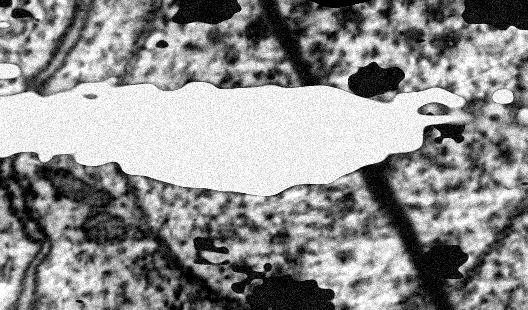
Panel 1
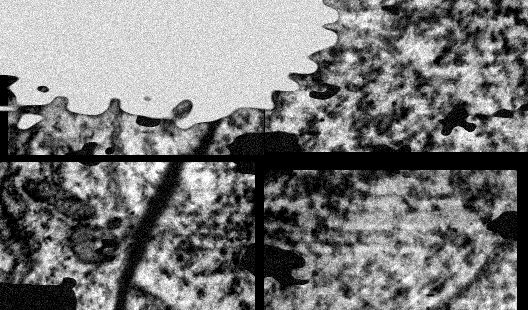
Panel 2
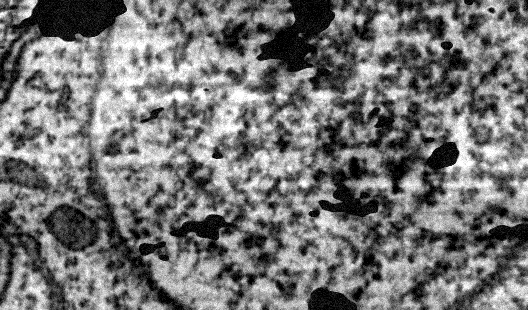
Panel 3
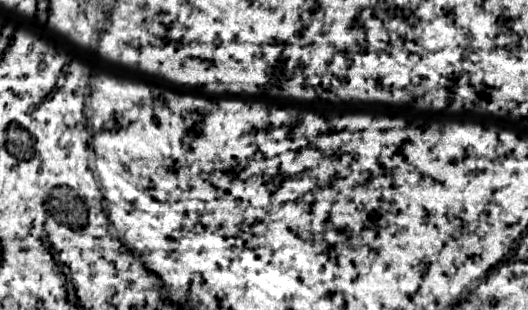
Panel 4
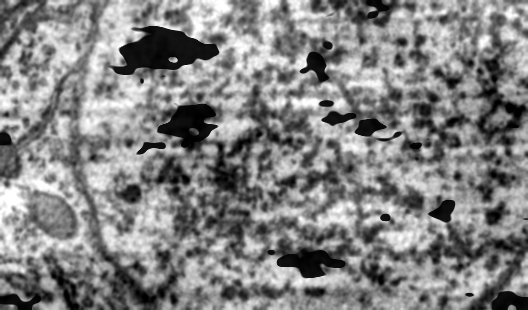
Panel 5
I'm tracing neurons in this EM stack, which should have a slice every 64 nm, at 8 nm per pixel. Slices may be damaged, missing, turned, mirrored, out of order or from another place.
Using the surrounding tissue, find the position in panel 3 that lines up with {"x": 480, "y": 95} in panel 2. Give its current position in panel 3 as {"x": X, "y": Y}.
{"x": 491, "y": 101}

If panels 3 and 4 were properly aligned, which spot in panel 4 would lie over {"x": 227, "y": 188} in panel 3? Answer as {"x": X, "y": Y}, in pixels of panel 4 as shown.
{"x": 230, "y": 177}

